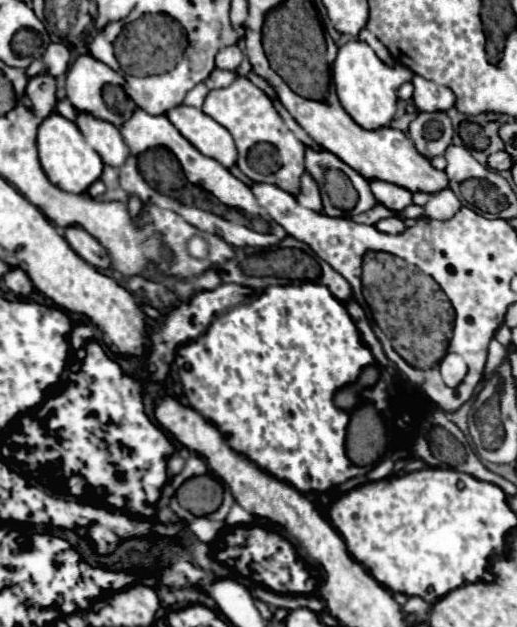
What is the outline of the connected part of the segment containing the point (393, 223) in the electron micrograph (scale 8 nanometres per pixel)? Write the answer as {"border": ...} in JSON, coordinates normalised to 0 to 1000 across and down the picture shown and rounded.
{"border":[[[764,343],[752,346],[752,349],[737,349],[725,362],[729,362],[737,372],[756,372],[756,375],[783,368],[783,356],[779,356],[772,346],[764,346]]]}

